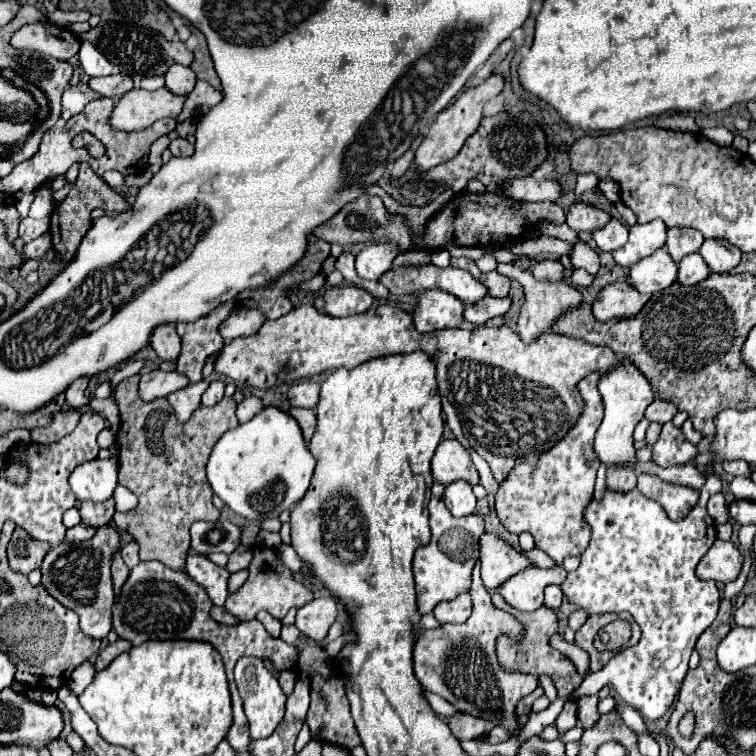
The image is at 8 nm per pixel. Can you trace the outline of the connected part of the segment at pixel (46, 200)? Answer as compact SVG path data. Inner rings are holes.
M44 187L44 189L38 189L36 191L38 195L36 195L36 199L34 199L34 203L32 203L32 207L30 207L30 217L47 217L50 216L53 212L55 205L52 193L50 193L50 187Z

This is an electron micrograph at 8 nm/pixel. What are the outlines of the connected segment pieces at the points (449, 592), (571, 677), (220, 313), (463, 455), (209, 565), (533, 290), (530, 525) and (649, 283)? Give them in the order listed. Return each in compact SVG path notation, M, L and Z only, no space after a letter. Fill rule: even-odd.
M432 497L428 509L432 539L426 547L418 547L414 553L416 603L420 615L430 613L440 601L450 601L470 589L472 567L478 561L478 537L484 533L484 519L480 515L474 513L468 517L452 517L440 497Z
M496 591L492 595L492 603L494 607L498 609L504 609L508 613L512 613L514 617L520 617L520 621L524 621L524 627L526 627L526 635L522 641L514 643L514 641L508 641L508 637L500 637L498 641L498 657L500 657L500 663L504 665L504 669L520 669L522 673L534 673L534 675L550 675L552 681L556 683L556 689L558 689L558 695L560 697L568 697L568 693L572 693L572 689L576 689L576 685L582 683L582 677L580 673L576 671L574 663L564 657L560 651L552 649L548 645L548 639L558 633L558 619L556 619L556 613L548 607L540 607L536 611L530 611L530 613L524 613L524 611L516 611L512 609L502 597L500 593Z
M230 305L216 307L212 313L200 317L194 323L178 323L178 335L182 339L182 351L178 357L178 371L184 373L190 383L202 379L202 367L214 351L222 349L224 339L216 335L222 321L230 315Z
M456 439L440 441L432 457L432 475L434 481L442 485L448 485L458 479L468 481L470 485L478 485L480 481L470 453Z
M188 553L186 557L186 573L200 585L204 585L208 597L214 601L214 605L222 607L228 593L228 571L226 567L214 565L208 557L198 553Z
M498 263L498 273L502 275L510 275L514 277L522 287L524 287L524 305L520 309L520 315L518 315L518 335L524 343L528 341L534 341L534 337L538 337L540 333L548 331L552 321L556 321L556 317L560 317L560 313L572 305L580 305L582 301L582 295L578 289L574 289L572 285L568 285L566 281L540 281L536 279L528 269L522 269L522 267L514 267L514 265L506 265L506 263Z
M592 373L578 383L578 391L584 401L584 409L572 425L572 429L548 451L544 451L536 463L520 463L500 483L496 493L496 513L506 531L520 535L530 533L536 547L548 553L556 563L562 563L570 555L582 555L590 541L590 529L584 525L584 505L592 499L596 471L600 467L594 453L594 435L604 415L602 397L598 393L600 373Z
M658 249L656 253L640 259L630 267L630 283L640 293L656 293L666 289L676 281L678 265L666 253L666 249Z

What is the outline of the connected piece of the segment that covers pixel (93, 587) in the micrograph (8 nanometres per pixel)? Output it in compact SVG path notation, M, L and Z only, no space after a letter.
M100 527L98 533L90 541L82 543L60 543L56 549L42 561L42 585L44 589L56 597L62 605L76 611L80 615L80 629L88 637L104 639L112 629L112 577L110 577L110 561L114 551L120 549L120 535L114 527Z

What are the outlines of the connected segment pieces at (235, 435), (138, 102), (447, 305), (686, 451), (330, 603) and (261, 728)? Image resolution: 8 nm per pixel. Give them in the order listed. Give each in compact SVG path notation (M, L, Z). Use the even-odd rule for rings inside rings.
M266 407L252 421L224 433L214 445L208 459L208 481L214 493L240 517L250 521L266 521L296 505L310 485L314 473L314 457L308 451L300 427L288 413Z
M166 87L158 91L132 89L112 111L112 127L120 131L142 131L164 117L178 117L186 97L170 93Z
M430 289L416 297L412 319L414 327L420 333L428 333L438 329L458 327L464 321L462 313L464 313L464 303L452 297L452 293Z
M668 421L662 431L658 441L652 447L652 461L658 467L672 467L672 465L684 465L690 459L698 455L698 449L686 441L684 433L680 427L674 427L672 421Z
M316 597L308 605L298 609L296 627L302 635L310 637L316 643L322 643L328 635L330 625L336 621L338 605L332 597Z
M244 657L236 663L234 669L236 685L240 691L240 697L244 701L244 713L250 723L250 737L252 739L266 739L274 733L278 723L284 717L284 705L286 705L286 695L278 685L278 679L264 667L264 663L256 657Z

